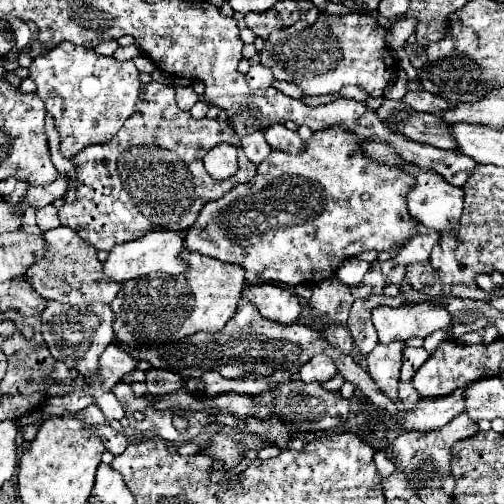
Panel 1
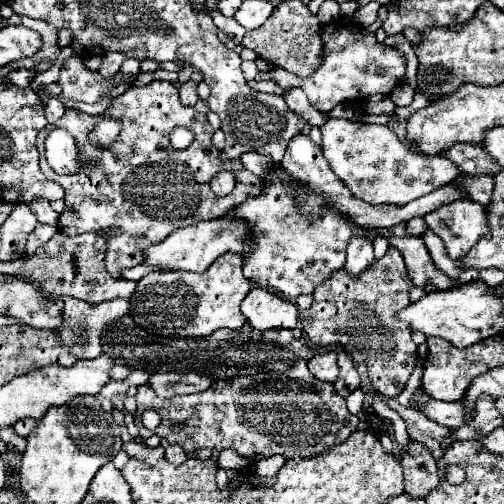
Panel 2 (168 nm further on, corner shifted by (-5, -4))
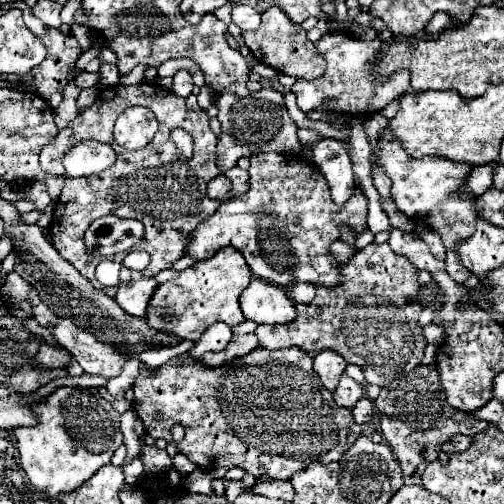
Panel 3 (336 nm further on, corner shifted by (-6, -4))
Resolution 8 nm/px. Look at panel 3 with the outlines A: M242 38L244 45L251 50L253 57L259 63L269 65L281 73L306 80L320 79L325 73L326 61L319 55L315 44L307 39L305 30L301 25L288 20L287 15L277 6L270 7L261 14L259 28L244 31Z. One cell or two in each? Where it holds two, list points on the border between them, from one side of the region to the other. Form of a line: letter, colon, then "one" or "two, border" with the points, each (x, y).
A: one

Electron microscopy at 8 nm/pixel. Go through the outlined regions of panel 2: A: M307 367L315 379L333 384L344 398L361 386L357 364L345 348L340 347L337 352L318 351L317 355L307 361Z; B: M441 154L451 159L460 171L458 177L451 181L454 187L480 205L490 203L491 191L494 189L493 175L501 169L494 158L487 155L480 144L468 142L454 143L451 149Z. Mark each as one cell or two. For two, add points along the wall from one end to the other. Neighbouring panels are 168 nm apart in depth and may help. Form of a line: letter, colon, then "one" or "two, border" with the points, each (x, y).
A: two, border (337, 352), (336, 364), (338, 374), (333, 383)
B: two, border (460, 174), (487, 172), (492, 176)

